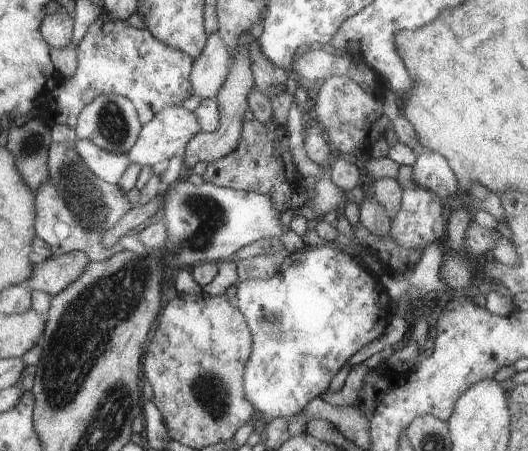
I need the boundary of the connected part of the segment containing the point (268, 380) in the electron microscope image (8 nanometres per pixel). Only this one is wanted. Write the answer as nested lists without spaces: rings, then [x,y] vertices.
[[[336,242],[305,245],[284,259],[280,272],[272,279],[245,280],[239,282],[236,289],[235,304],[247,319],[254,336],[251,358],[244,369],[244,393],[265,423],[295,417],[312,399],[323,396],[334,375],[360,349],[380,337],[390,321],[390,297],[378,276],[357,255],[348,253]]]

